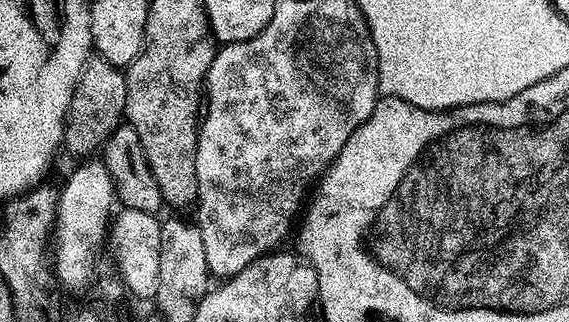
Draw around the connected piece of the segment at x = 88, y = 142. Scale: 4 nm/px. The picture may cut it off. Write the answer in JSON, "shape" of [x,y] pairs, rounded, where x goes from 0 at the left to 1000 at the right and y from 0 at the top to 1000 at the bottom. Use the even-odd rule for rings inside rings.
{"shape":[[[158,168],[146,217],[139,230],[139,255],[132,255],[132,280],[125,292],[125,329],[118,329],[114,357],[112,469],[121,469],[134,491],[158,488],[179,457],[202,401],[216,382],[220,320],[223,317],[223,255],[220,227],[181,177]]]}

